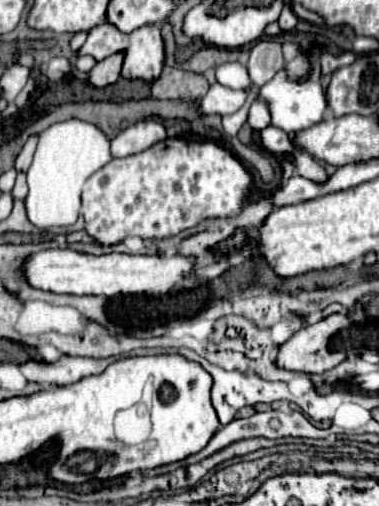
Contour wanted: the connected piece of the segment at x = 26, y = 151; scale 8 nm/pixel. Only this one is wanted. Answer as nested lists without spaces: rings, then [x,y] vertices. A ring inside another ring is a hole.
[[[32,135],[32,137],[26,141],[22,153],[16,157],[16,171],[24,171],[24,173],[28,171],[28,167],[30,167],[30,163],[32,163],[32,153],[34,153],[34,149],[36,149],[36,143],[38,143],[38,135]]]

